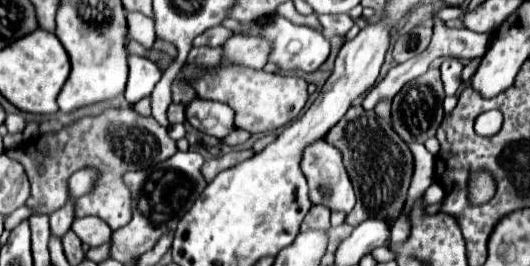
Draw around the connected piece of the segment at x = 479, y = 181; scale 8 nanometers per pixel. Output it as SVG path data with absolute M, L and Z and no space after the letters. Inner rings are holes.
M487 171L471 173L468 185L470 205L483 205L495 193L493 177Z

